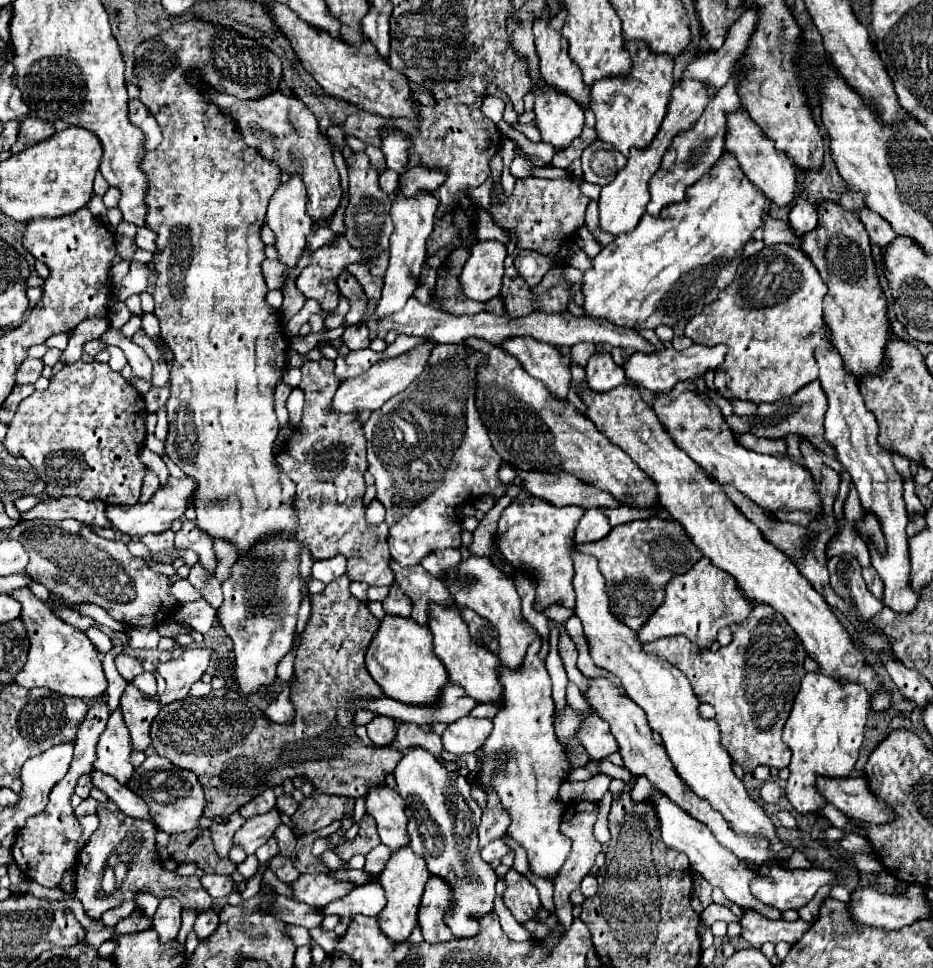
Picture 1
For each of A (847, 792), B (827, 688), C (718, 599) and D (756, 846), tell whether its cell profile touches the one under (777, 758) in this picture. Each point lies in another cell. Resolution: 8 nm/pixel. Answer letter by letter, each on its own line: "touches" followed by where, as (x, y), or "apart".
A: apart
B: touches (786, 721)
C: touches (676, 635)
D: apart

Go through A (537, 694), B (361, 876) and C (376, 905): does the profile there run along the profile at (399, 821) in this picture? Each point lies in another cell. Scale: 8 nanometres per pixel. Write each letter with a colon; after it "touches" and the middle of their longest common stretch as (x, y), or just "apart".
A: apart
B: apart
C: apart

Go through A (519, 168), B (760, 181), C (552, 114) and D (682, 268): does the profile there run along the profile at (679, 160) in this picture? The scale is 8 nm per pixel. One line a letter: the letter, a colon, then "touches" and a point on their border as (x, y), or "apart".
A: apart
B: touches (727, 127)
C: apart
D: touches (686, 189)

